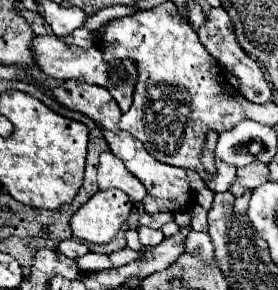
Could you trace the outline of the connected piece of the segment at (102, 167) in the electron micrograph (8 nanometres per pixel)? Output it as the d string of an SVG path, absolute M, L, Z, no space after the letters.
M109 150L99 156L99 172L97 172L99 190L119 188L123 190L133 202L141 202L145 198L145 186L125 170L125 164L115 158Z

